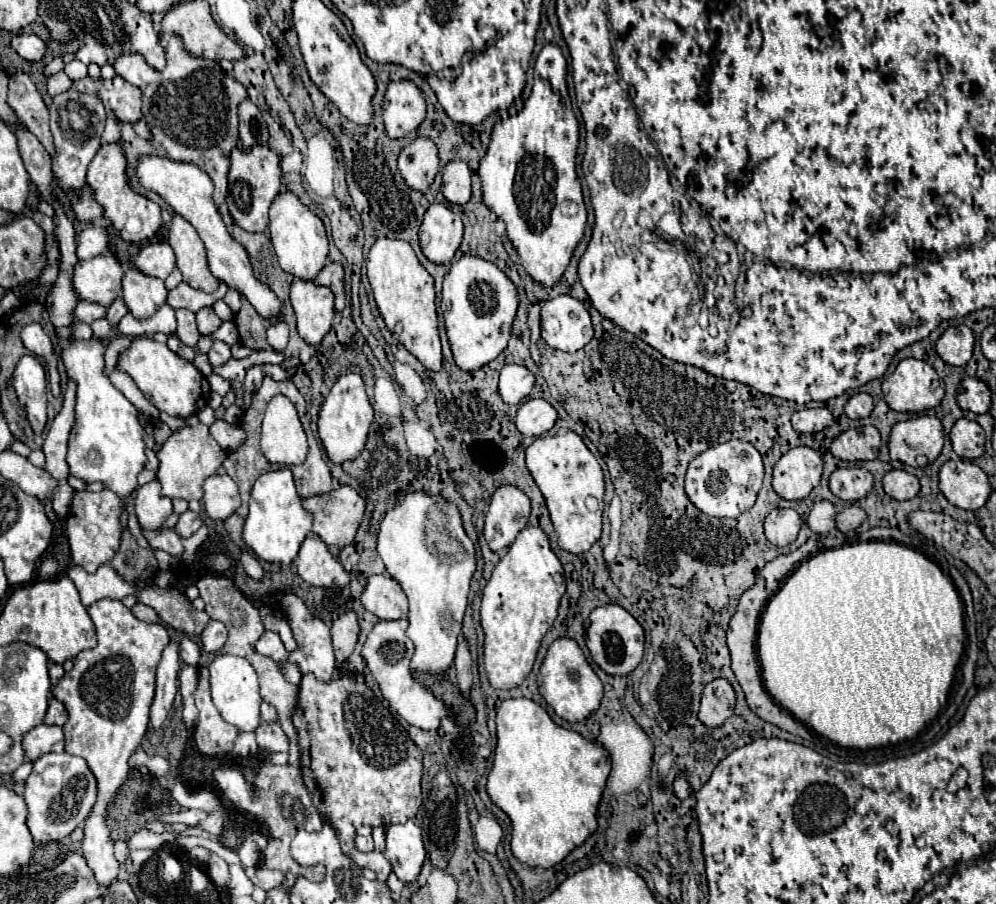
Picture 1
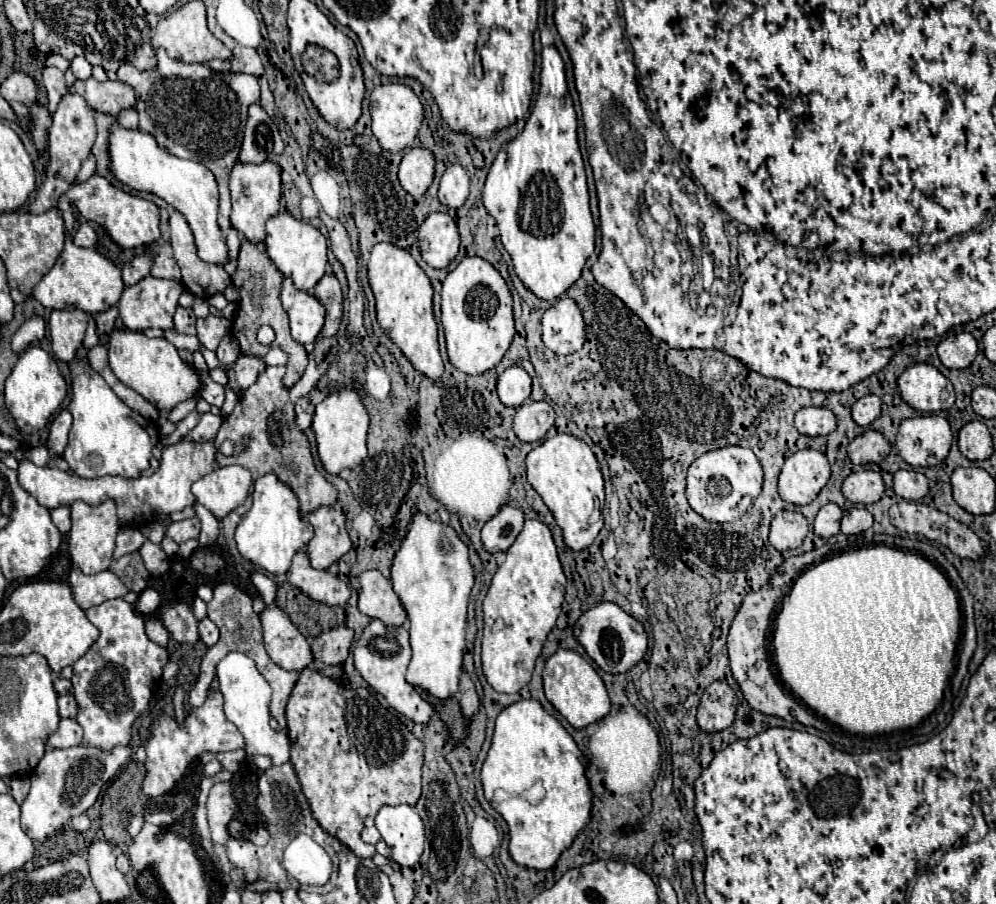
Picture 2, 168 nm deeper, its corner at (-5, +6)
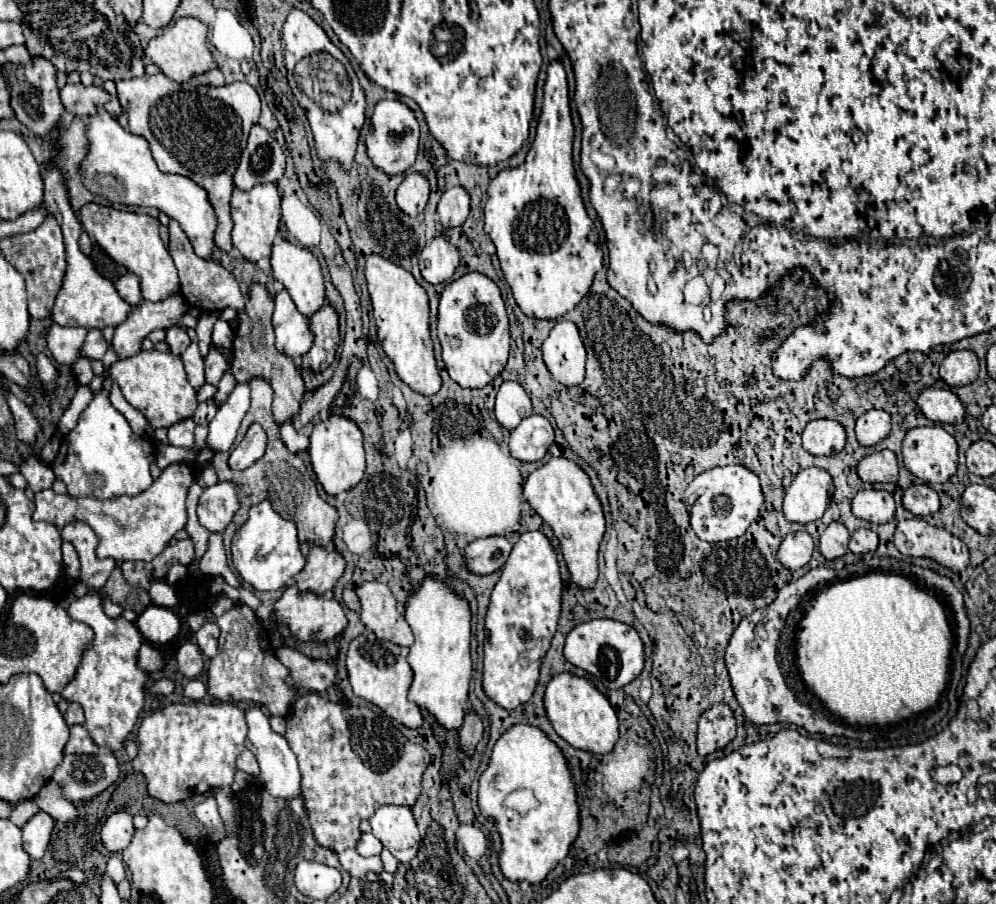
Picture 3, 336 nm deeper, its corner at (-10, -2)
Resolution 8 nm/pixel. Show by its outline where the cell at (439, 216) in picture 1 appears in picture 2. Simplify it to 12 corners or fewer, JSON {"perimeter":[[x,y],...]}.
{"perimeter":[[430,213],[418,227],[422,259],[448,267],[460,233],[448,213]]}

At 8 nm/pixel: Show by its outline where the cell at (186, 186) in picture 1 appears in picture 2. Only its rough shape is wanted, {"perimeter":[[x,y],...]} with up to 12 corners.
{"perimeter":[[114,127],[110,169],[154,193],[194,231],[198,257],[230,261],[206,165],[140,129]]}

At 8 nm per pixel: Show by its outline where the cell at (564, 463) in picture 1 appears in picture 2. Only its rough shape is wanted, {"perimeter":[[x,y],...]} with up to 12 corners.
{"perimeter":[[570,433],[536,445],[528,483],[586,549],[604,525],[604,479]]}

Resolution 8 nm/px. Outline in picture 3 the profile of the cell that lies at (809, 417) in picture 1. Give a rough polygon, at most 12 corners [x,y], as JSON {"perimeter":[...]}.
{"perimeter":[[831,419],[811,421],[803,447],[815,457],[845,447],[845,429]]}

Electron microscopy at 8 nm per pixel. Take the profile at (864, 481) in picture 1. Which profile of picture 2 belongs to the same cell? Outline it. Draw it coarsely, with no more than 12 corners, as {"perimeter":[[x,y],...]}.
{"perimeter":[[878,471],[850,473],[842,493],[852,503],[874,503],[884,495]]}

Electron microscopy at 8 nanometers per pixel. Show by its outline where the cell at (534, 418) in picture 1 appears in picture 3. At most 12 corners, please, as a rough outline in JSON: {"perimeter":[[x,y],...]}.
{"perimeter":[[531,415],[511,431],[509,449],[517,461],[545,457],[553,427]]}

